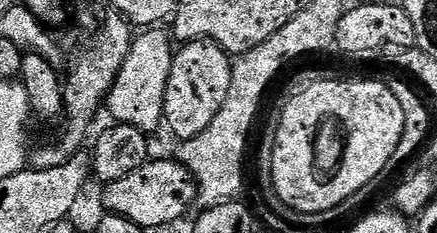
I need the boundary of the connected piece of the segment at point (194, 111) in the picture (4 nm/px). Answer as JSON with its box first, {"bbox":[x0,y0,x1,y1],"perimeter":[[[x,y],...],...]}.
{"bbox":[162,40,233,142],"perimeter":[[[194,40],[185,43],[183,47],[181,52],[179,49],[172,57],[170,74],[164,91],[164,110],[162,113],[163,123],[165,125],[168,123],[169,130],[177,136],[177,141],[180,142],[192,140],[202,130],[206,130],[206,126],[210,126],[211,120],[222,106],[228,87],[231,86],[233,68],[233,61],[230,59],[229,53],[216,44]]]}

